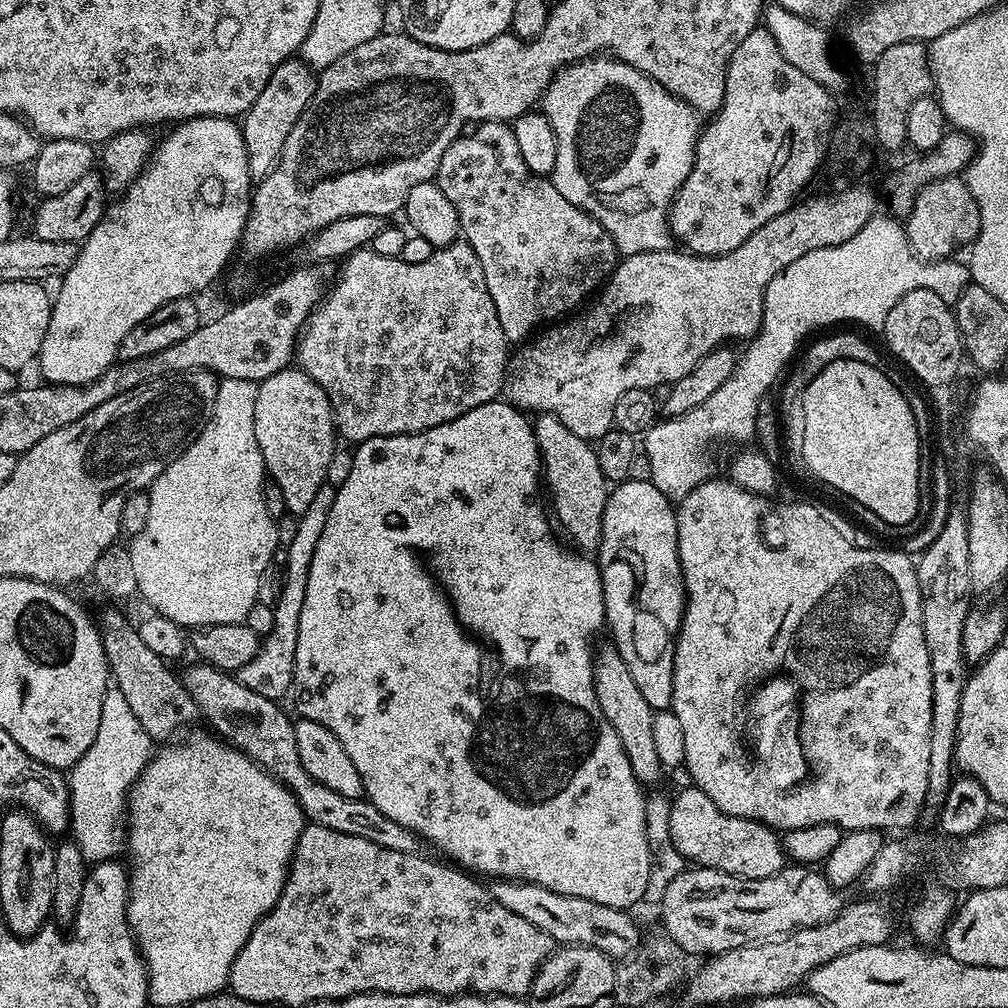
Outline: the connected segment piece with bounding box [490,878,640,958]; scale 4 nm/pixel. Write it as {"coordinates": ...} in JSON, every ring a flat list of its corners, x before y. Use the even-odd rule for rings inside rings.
{"coordinates":[[493,879,490,891,495,900,506,906,506,910,514,910,514,914,526,918,526,922,538,926,538,930,545,932,557,945,590,946,594,950,602,950,613,958,631,957,637,951,636,943,640,940,640,932,636,929,635,922,628,917,627,911,602,906,602,902,590,902,590,898,558,894,546,886,522,880]]}

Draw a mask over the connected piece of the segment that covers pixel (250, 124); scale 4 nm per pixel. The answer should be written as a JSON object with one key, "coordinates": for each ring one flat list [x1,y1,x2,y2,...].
{"coordinates":[[289,58,282,61,270,74,270,82,262,86,262,94,258,94,258,102,250,106,250,110,242,117,242,131,248,155,248,173,253,181,259,182,272,171,276,160,282,154,282,146,286,146,286,138,290,138,290,130,294,130,294,122,306,110,310,98,316,92,318,76,300,58]]}

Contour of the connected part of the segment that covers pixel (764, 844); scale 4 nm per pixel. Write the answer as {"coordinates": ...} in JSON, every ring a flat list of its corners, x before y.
{"coordinates":[[687,786,671,797,670,838,684,855,685,861,701,868,716,868,744,880,770,878,786,866,781,837,760,820,728,816,706,794,695,786]]}

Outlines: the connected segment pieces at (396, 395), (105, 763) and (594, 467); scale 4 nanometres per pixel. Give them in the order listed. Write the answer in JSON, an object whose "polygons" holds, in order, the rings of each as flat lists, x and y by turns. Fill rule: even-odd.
{"polygons":[[[458,238,453,244,437,248,426,258,426,262,406,262,394,256,377,256,371,250,352,253,343,261,344,269,340,272,340,281,327,289,320,303,312,309,297,339,294,353,295,363,301,372,326,390,328,401,332,404,332,414,336,417,339,435,351,442,369,440,379,436,401,436,425,432,434,426,442,426,442,422,450,422,470,410,474,406,482,406,486,402,497,399,506,384,506,373,510,359,510,341,502,334,502,322,498,322,498,314,494,310,494,298,490,298,490,290,486,290,486,274,482,274,482,262,478,262,478,254,468,245,467,240]],[[115,686,109,687,103,696,98,733,95,734,90,749,86,750,82,758,72,765,68,772,70,834,87,863,100,863,103,860,113,859,117,855,116,850,119,846,121,849,126,838,128,792,152,757,150,747,152,741,146,730,142,729,142,724,135,717,127,699]],[[540,414,535,417,536,445,540,451,542,480,546,492,552,495,550,512,555,523,573,540,577,549,599,549,602,535,602,514,606,510,610,481,598,466,595,447,589,441,578,438,574,430,566,430,557,416],[557,520,557,521,556,521],[576,544,577,545,576,545]]]}

